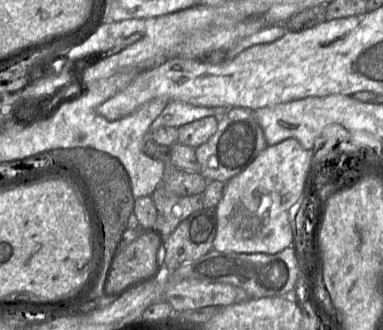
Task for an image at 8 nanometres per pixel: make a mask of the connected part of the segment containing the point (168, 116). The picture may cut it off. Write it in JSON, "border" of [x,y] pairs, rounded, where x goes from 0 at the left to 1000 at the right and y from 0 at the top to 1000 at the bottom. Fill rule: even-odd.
{"border":[[[441,306],[426,336],[405,358],[392,382],[392,415],[397,418],[397,400],[410,394],[418,385],[441,382],[465,388],[480,376],[499,373],[504,367],[559,352],[569,364],[595,336],[598,327],[587,324],[533,324],[533,321],[509,321],[493,312],[475,306]]]}

